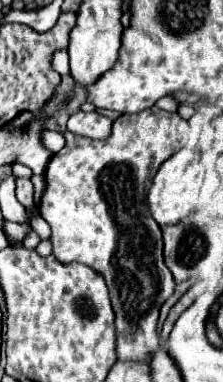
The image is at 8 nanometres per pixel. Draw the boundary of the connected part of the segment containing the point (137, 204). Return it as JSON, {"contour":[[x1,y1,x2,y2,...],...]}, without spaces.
{"contour":[[152,106,138,114,122,114,114,120,112,136,106,142,88,140,84,136,76,136,66,132,66,146,52,156,46,168,48,188,40,202,42,218,52,228,52,246,54,256,60,262,80,262,96,270,110,290,112,308,116,312,116,338,118,338,118,358,146,358,160,348,160,338,156,334,156,322,160,314,160,306,166,302,168,296,174,292,174,278,164,264,162,258,162,232,160,226,154,222,146,194,150,182,154,178,154,170,176,154,188,142,188,122,182,120,178,114,170,114]]}

